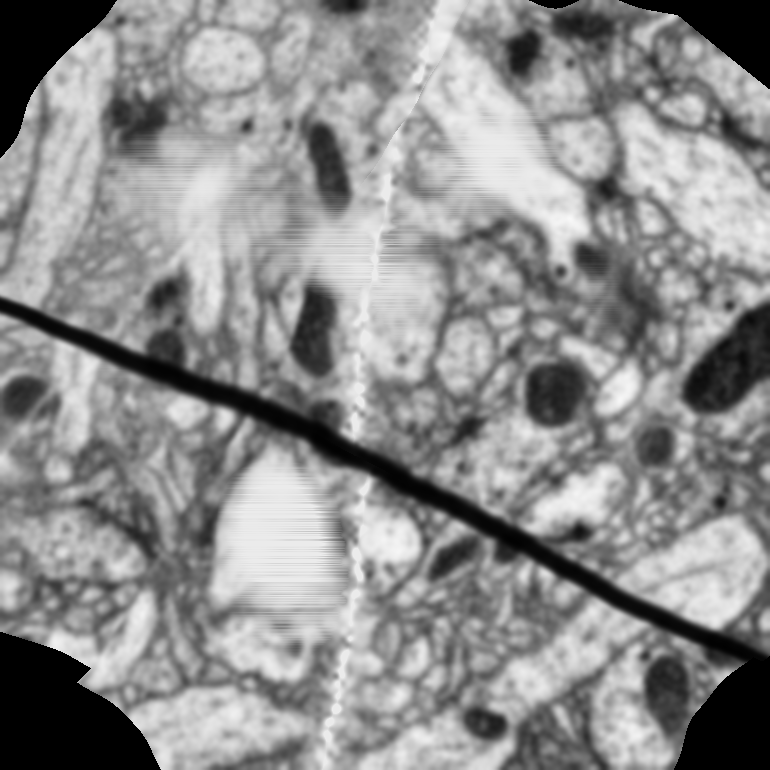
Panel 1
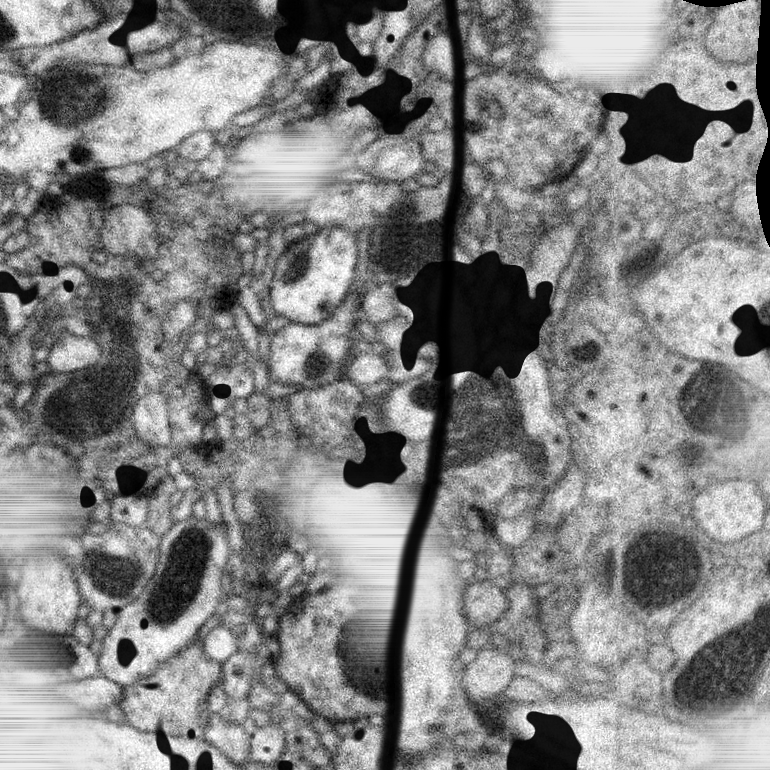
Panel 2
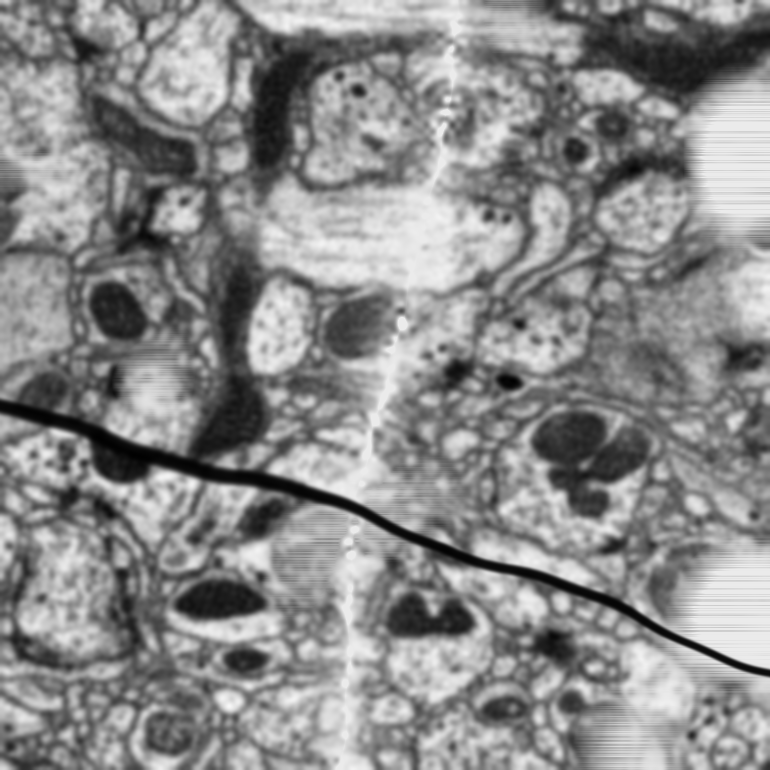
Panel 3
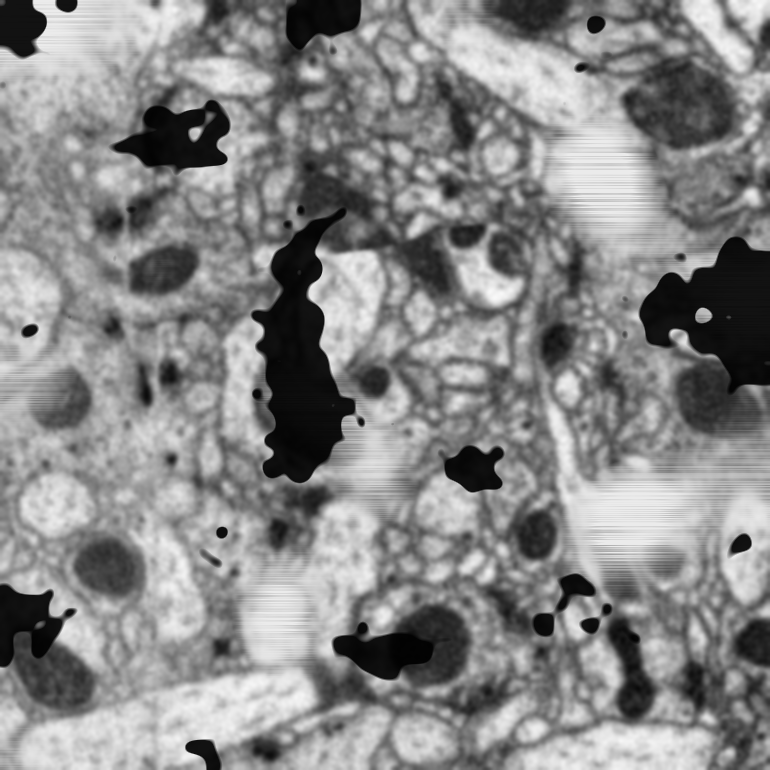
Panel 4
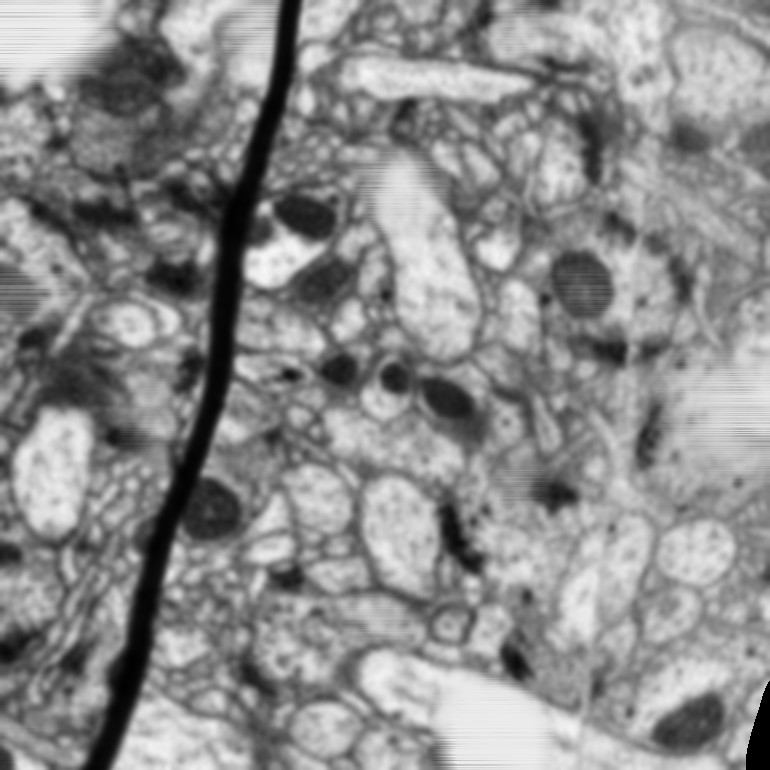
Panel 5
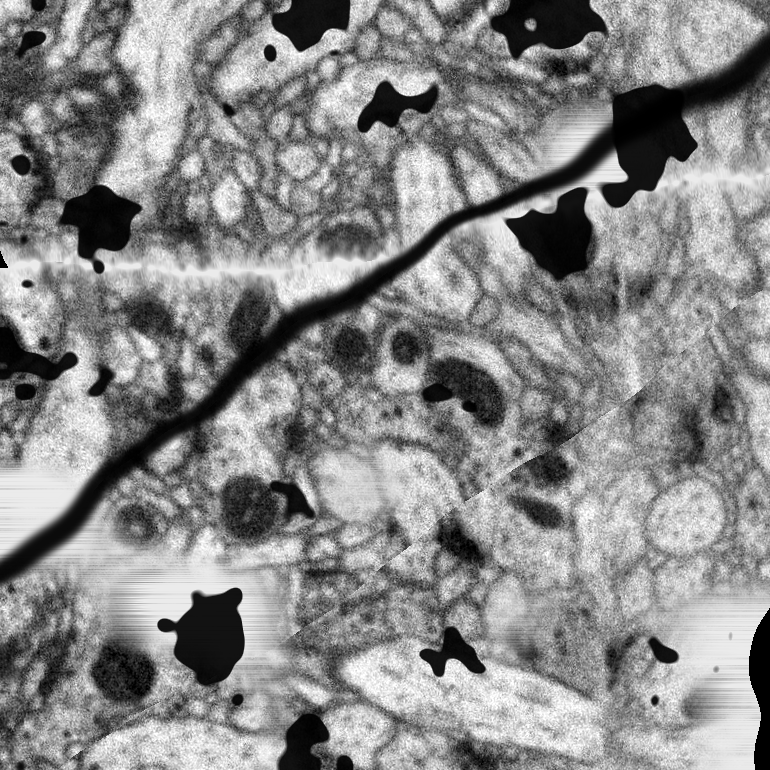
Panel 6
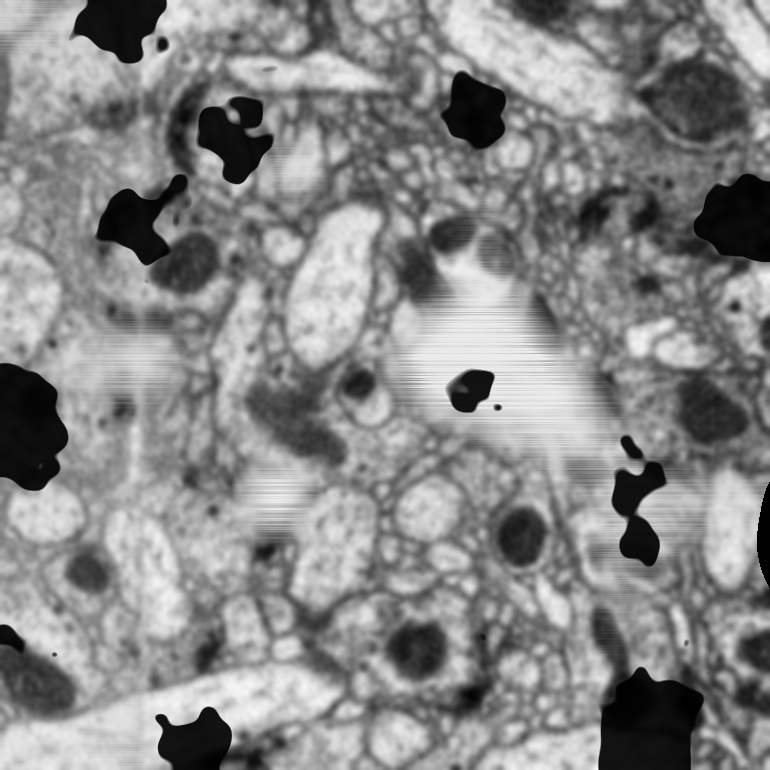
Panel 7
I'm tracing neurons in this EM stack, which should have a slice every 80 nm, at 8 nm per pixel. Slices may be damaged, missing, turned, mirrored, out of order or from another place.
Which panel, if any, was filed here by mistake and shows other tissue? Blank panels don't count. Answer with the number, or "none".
3

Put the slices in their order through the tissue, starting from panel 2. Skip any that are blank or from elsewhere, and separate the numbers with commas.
2, 4, 7, 5, 6, 1

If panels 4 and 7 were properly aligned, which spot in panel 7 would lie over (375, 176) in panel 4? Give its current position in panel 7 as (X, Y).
(391, 171)

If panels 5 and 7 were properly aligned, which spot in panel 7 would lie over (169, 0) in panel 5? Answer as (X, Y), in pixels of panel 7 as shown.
(663, 25)

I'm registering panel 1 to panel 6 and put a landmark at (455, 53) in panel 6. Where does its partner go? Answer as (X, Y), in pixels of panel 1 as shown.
(141, 612)

